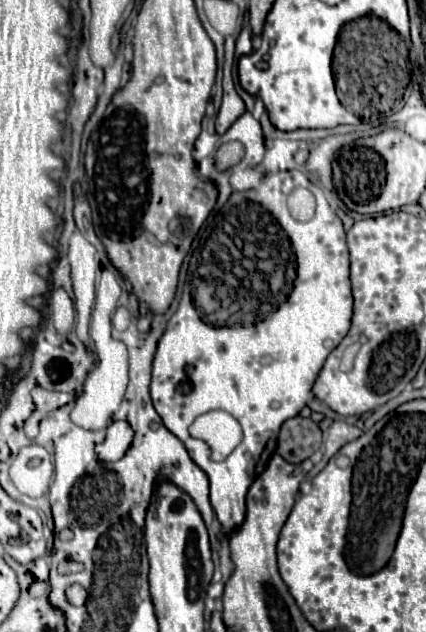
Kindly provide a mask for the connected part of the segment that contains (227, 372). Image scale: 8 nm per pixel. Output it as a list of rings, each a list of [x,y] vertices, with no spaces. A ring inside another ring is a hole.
[[[291,169],[291,171],[277,171],[277,173],[267,173],[263,175],[261,179],[261,185],[253,191],[235,191],[229,201],[221,207],[221,211],[209,221],[209,225],[205,225],[203,233],[201,233],[201,239],[199,239],[199,245],[195,247],[193,255],[191,255],[191,263],[189,263],[189,277],[187,277],[187,283],[183,287],[183,295],[181,295],[181,301],[179,301],[179,307],[177,311],[173,313],[173,317],[169,319],[167,327],[165,327],[165,333],[161,335],[159,339],[159,345],[157,345],[157,351],[155,351],[155,357],[153,357],[153,379],[150,383],[150,395],[153,399],[153,407],[155,411],[159,413],[159,417],[163,419],[163,425],[187,447],[193,463],[197,467],[201,467],[207,477],[209,477],[209,485],[211,485],[211,505],[217,513],[217,519],[221,523],[221,535],[223,539],[227,541],[245,521],[245,497],[247,497],[247,491],[249,487],[253,485],[253,481],[263,473],[265,469],[265,463],[269,465],[269,459],[273,457],[275,449],[277,449],[277,435],[279,435],[279,429],[281,425],[299,415],[301,409],[307,405],[307,399],[311,397],[311,389],[313,389],[313,383],[327,359],[327,355],[341,343],[341,339],[347,335],[349,331],[349,325],[351,325],[351,315],[353,315],[353,295],[351,295],[351,285],[349,285],[349,251],[347,251],[347,243],[345,243],[345,231],[343,231],[343,225],[339,221],[339,217],[335,215],[335,211],[331,211],[325,195],[323,195],[323,189],[319,185],[315,185],[309,175],[303,171],[303,169]],[[295,187],[307,187],[315,199],[317,199],[317,211],[315,211],[315,217],[307,223],[301,223],[301,221],[295,221],[289,211],[287,211],[287,195],[295,189]],[[207,411],[227,411],[231,415],[235,415],[235,419],[241,423],[243,427],[243,441],[235,447],[235,451],[225,459],[225,461],[211,461],[209,459],[209,449],[205,443],[201,443],[199,439],[191,439],[187,429],[189,425],[201,415],[201,413],[207,413]]]

